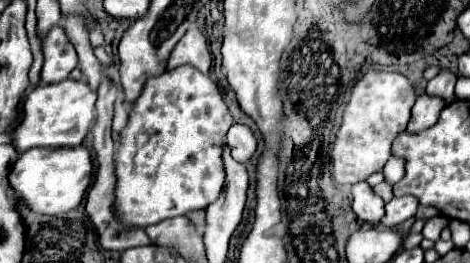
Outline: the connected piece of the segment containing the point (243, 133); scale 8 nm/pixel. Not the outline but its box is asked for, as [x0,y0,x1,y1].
[226,124,256,164]

